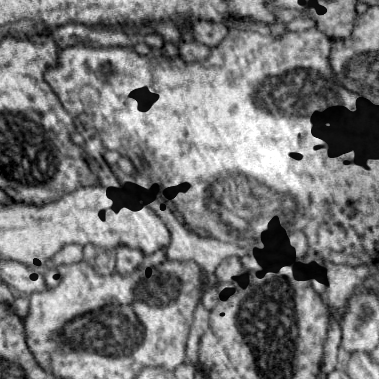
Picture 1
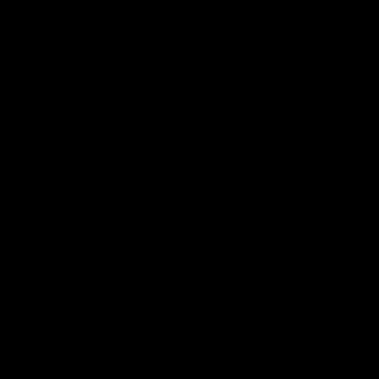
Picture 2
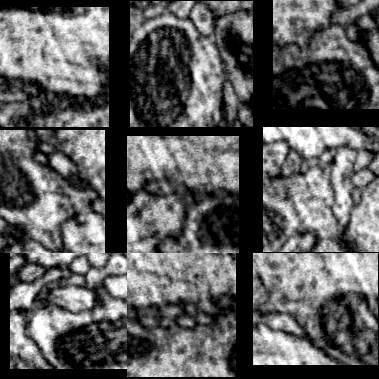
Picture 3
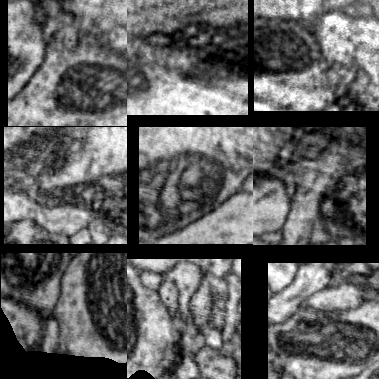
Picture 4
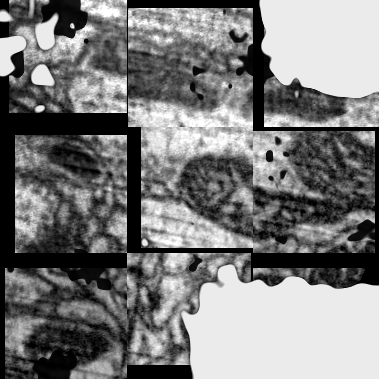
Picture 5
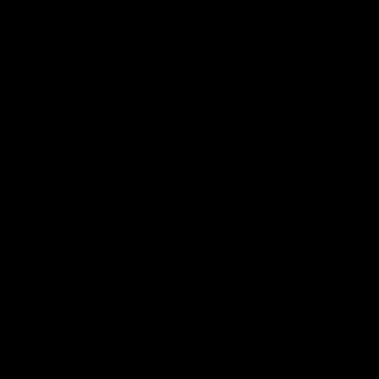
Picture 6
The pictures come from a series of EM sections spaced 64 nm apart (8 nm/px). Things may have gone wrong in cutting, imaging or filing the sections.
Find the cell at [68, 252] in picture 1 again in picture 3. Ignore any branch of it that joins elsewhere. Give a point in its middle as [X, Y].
[98, 257]

